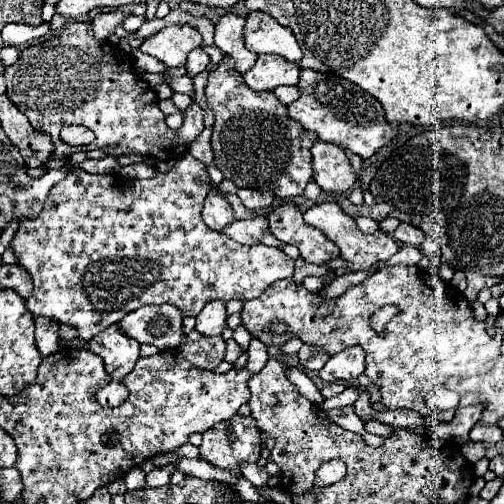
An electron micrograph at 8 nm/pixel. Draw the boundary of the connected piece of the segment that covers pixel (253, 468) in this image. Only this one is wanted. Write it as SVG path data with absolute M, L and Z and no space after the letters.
M243 461L243 463L239 463L239 469L241 469L241 475L245 475L245 479L251 481L253 485L257 485L257 487L267 485L269 473L265 471L265 467L261 467L261 465L257 465L257 463L247 463L247 461Z

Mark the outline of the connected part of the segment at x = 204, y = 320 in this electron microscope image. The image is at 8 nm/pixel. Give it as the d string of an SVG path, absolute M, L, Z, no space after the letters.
M209 301L209 305L205 305L205 309L197 315L197 325L195 329L201 335L221 335L221 331L225 329L225 321L227 321L227 311L225 311L225 303L223 301Z

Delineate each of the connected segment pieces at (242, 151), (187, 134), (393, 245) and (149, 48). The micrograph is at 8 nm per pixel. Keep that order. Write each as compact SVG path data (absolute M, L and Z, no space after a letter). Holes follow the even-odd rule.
M227 55L209 71L205 97L207 107L215 113L211 137L215 165L225 179L231 179L237 187L273 191L281 199L303 195L305 185L313 181L311 147L317 141L317 133L297 125L287 115L287 105L271 91L249 89Z
M73 21L73 23L69 23L69 25L59 33L59 37L23 49L21 55L19 55L19 59L17 59L11 67L5 69L5 81L7 81L7 97L17 105L17 109L19 109L21 113L27 115L29 123L33 125L33 129L37 129L37 131L41 131L41 133L47 133L47 135L51 137L53 147L55 147L53 153L55 153L57 157L63 157L63 159L69 159L69 157L71 157L73 153L77 153L77 151L91 151L91 149L101 149L103 153L107 153L107 155L111 155L111 157L123 157L123 155L127 155L127 153L129 153L129 155L139 153L139 155L147 155L147 157L155 157L155 159L179 159L179 157L183 157L183 155L189 151L191 141L193 141L193 139L203 131L203 127L205 127L205 125L203 125L203 109L201 109L197 103L191 103L189 109L185 111L185 123L183 123L183 127L181 127L179 131L169 129L167 123L165 123L165 115L163 115L161 109L157 107L157 93L141 79L141 75L137 73L137 69L135 69L135 65L133 65L133 57L131 57L131 61L129 61L129 59L127 59L117 47L113 47L107 39L105 39L105 41L95 39L95 37L93 37L93 27L91 27L89 23L85 23L85 21ZM63 125L85 125L87 129L91 129L91 131L95 133L95 143L91 143L89 147L69 147L69 145L65 145L65 143L59 139L59 131L61 131Z
M335 201L317 203L311 209L307 209L303 217L305 217L307 225L313 225L315 229L319 229L323 235L327 235L341 249L341 257L347 259L351 263L351 269L355 269L355 271L367 269L367 267L371 267L377 261L387 261L391 255L395 255L399 251L397 241L393 241L393 237L387 235L387 233L383 233L381 229L377 229L371 235L365 235L363 231L359 231L355 219L351 219L349 215L345 215Z
M171 25L147 37L139 47L165 67L183 67L187 53L201 45L201 33L191 25Z

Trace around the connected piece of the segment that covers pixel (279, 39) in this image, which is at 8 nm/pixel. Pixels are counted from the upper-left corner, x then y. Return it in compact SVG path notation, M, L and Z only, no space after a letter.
M253 11L247 15L243 37L245 47L257 55L275 53L293 63L299 63L303 57L293 33L281 27L271 15L265 13Z

